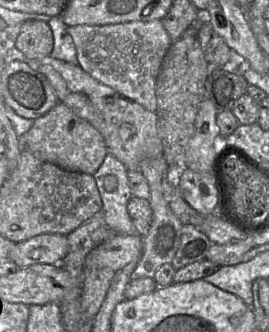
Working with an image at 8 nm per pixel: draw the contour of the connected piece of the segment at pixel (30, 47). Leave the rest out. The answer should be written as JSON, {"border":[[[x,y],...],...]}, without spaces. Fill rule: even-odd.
{"border":[[[32,19],[22,23],[16,46],[25,60],[50,56],[54,47],[54,38],[48,22]]]}

